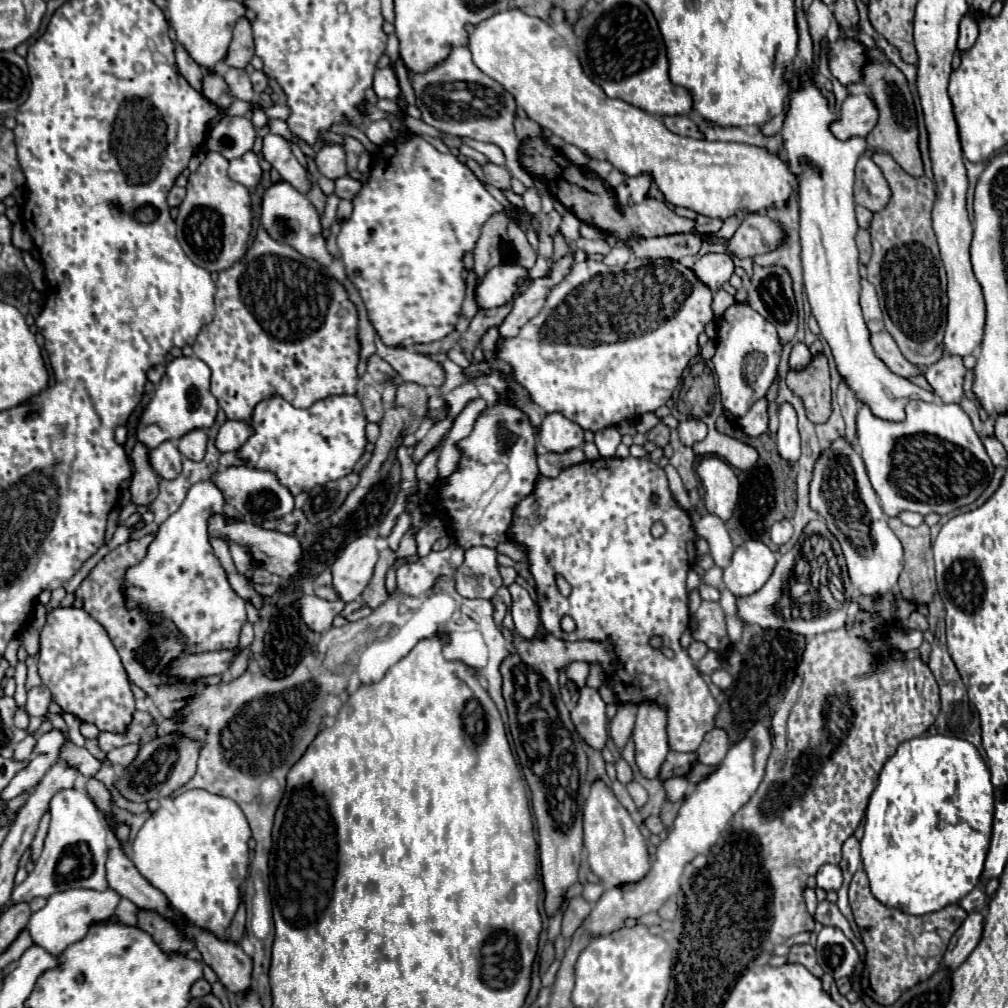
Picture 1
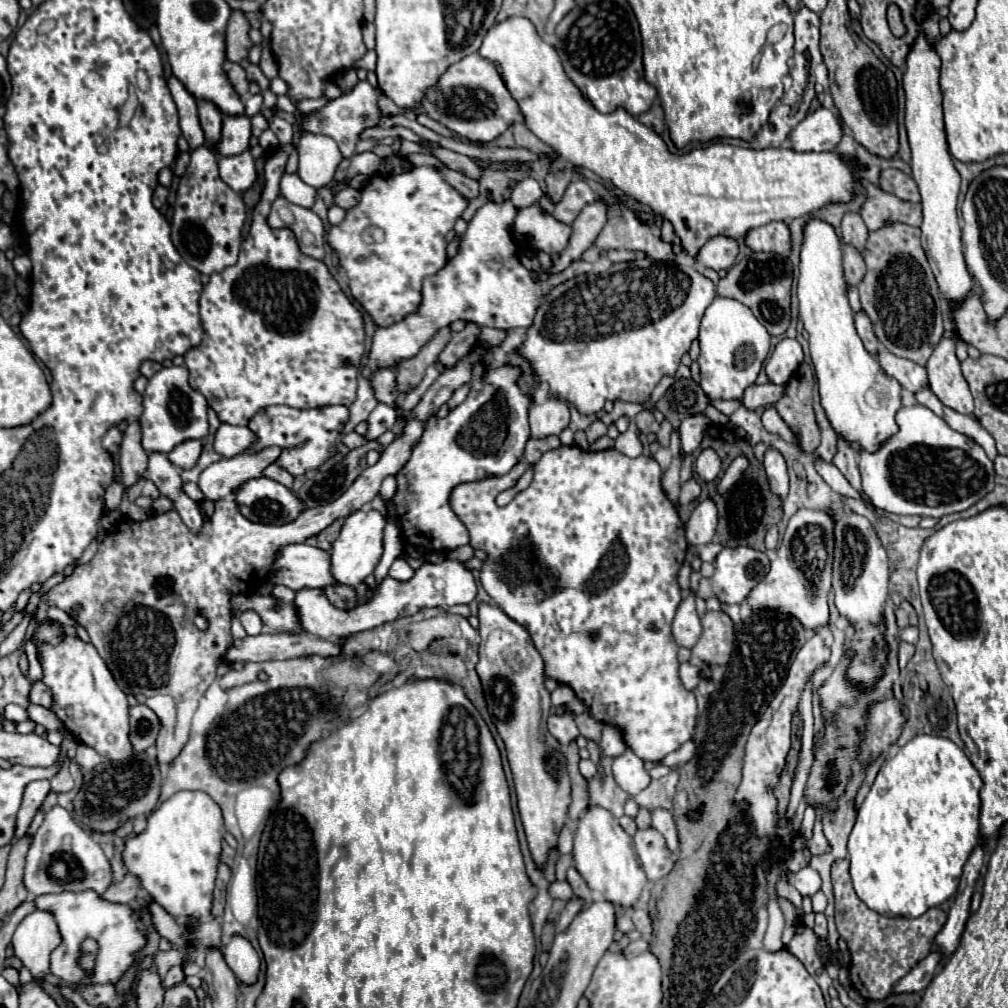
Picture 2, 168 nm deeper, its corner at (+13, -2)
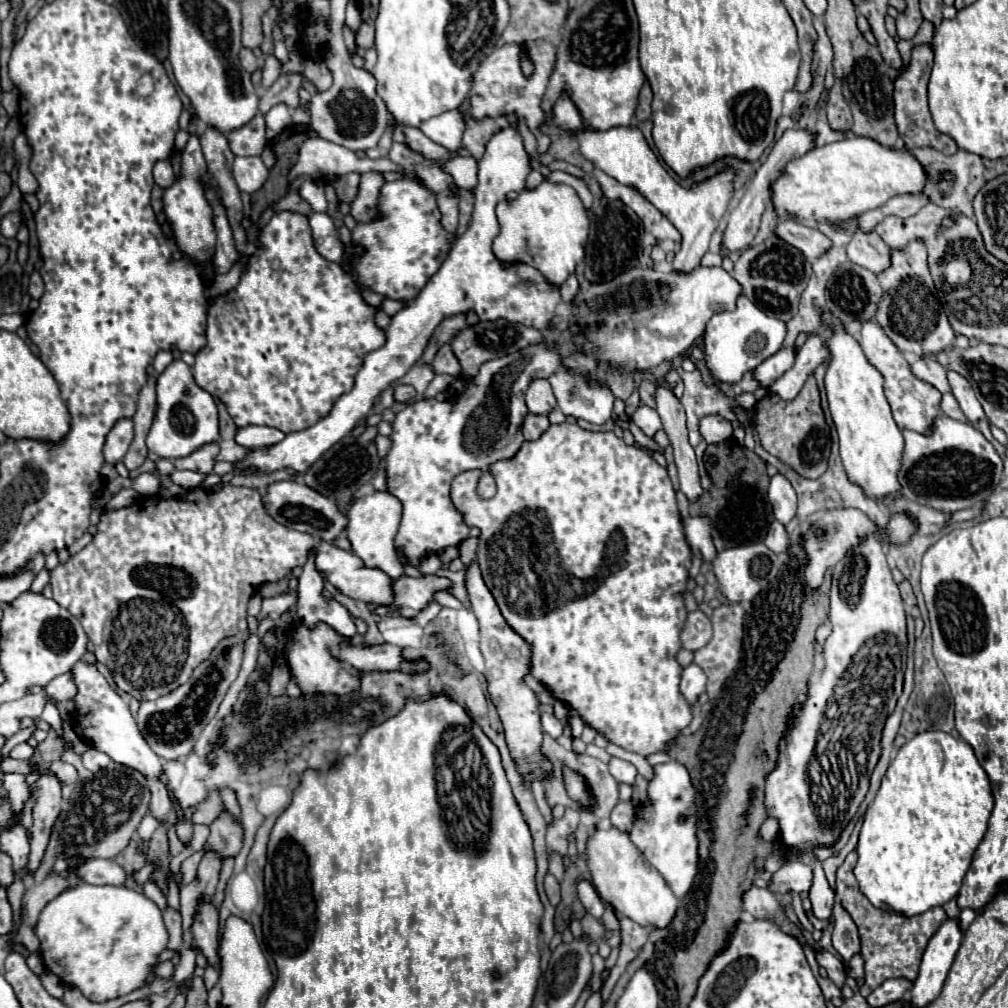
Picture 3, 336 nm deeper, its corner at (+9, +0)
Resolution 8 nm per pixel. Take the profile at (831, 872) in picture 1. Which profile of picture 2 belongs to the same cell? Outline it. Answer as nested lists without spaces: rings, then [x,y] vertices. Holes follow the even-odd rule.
[[[807,866],[793,874],[793,886],[799,890],[801,896],[813,896],[821,888],[821,878],[811,866]]]

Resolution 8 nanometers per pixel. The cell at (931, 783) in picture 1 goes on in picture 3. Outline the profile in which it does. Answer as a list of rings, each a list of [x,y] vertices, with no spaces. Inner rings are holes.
[[[921,732],[921,734],[917,734],[915,738],[911,738],[907,744],[903,744],[899,748],[897,756],[893,758],[893,762],[887,768],[887,774],[881,780],[881,788],[879,788],[873,804],[865,812],[865,820],[863,820],[863,826],[861,826],[861,832],[859,832],[859,844],[857,844],[859,860],[857,860],[857,866],[855,866],[855,878],[859,882],[861,892],[869,898],[869,902],[875,908],[881,908],[883,910],[885,904],[887,904],[893,912],[905,914],[905,916],[917,916],[917,914],[927,912],[933,906],[943,906],[945,902],[949,902],[951,898],[957,896],[957,892],[961,888],[961,882],[963,882],[963,876],[965,876],[965,872],[971,866],[973,852],[979,846],[979,842],[983,840],[983,834],[987,832],[987,820],[989,820],[991,810],[993,810],[991,784],[989,784],[989,778],[987,778],[985,770],[977,762],[971,746],[965,740],[953,738],[947,732]]]

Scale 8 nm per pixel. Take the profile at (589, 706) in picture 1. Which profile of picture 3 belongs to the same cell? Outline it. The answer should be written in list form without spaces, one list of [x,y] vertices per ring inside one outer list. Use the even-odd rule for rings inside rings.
[[[541,714],[541,724],[543,724],[543,730],[551,736],[551,738],[559,738],[563,734],[563,724],[561,720],[557,720],[553,714]]]

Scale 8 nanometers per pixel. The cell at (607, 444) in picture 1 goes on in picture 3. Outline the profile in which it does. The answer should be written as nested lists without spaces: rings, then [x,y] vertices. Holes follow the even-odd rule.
[[[559,370],[549,378],[557,406],[573,418],[605,424],[611,418],[613,394],[605,386],[587,386],[583,376]]]

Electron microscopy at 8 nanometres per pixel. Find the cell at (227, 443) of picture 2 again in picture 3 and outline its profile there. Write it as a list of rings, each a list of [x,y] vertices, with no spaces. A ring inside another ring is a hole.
[[[245,426],[245,428],[237,428],[235,432],[235,442],[245,448],[271,446],[275,442],[281,442],[283,438],[285,434],[281,430],[269,426]]]

